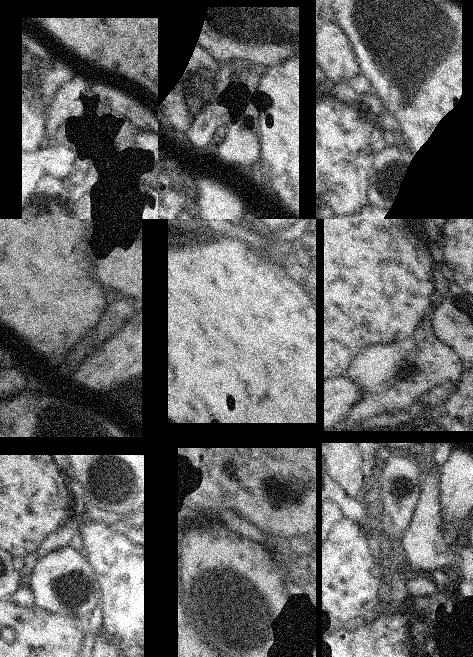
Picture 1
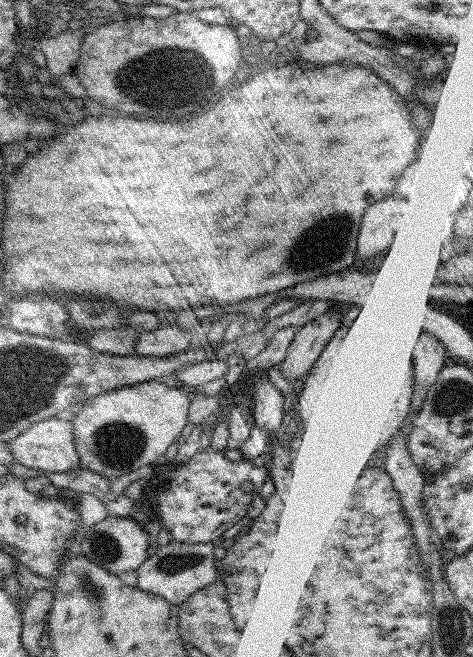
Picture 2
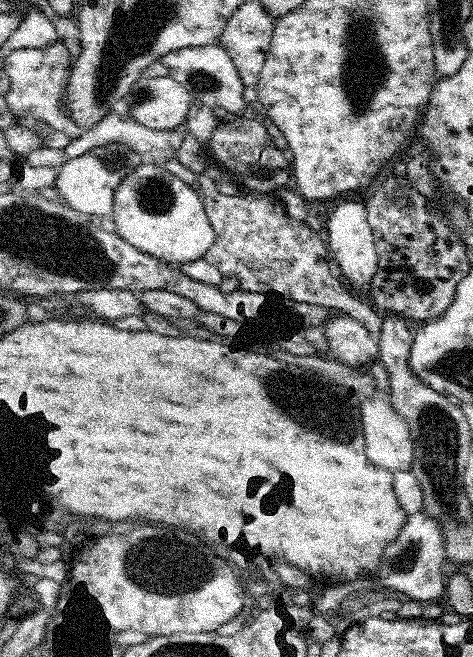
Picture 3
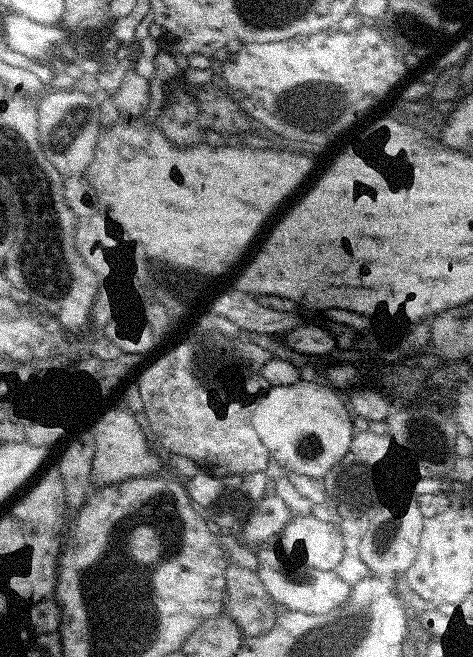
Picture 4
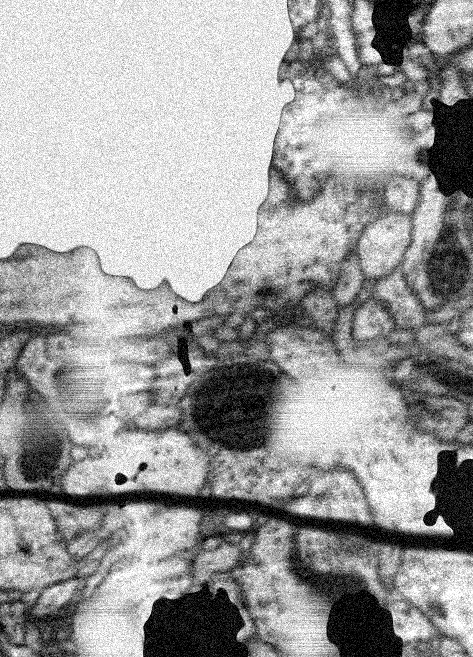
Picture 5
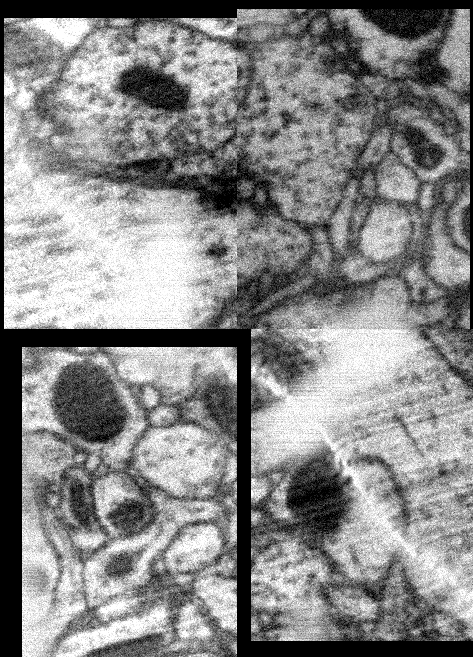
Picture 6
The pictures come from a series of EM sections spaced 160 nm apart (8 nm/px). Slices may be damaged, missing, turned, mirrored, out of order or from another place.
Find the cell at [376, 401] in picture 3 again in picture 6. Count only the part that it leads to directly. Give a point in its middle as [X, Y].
[386, 230]

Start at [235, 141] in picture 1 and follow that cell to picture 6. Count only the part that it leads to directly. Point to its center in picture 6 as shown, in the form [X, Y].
[394, 181]

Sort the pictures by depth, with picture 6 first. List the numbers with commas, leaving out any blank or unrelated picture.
6, 5, 4, 3, 2, 1

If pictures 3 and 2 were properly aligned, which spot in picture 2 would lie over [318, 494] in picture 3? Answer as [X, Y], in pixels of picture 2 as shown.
[309, 164]

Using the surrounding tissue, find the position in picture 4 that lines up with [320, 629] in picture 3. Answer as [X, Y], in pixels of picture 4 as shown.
[139, 44]

